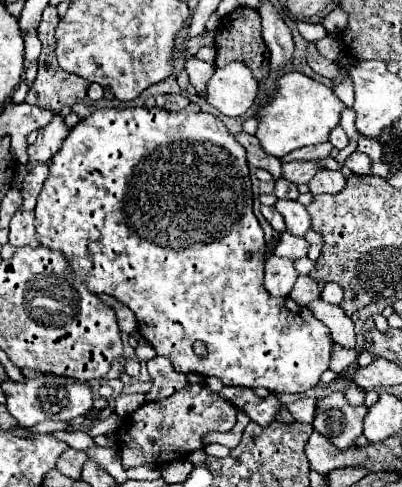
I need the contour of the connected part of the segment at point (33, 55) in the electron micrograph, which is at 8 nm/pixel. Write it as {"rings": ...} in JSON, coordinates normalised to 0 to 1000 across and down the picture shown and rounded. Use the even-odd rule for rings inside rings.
{"rings":[[[65,68],[60,84],[65,84],[65,121],[60,121],[60,129],[65,129],[65,138],[75,138],[100,113],[100,80],[95,80],[90,68]]]}

